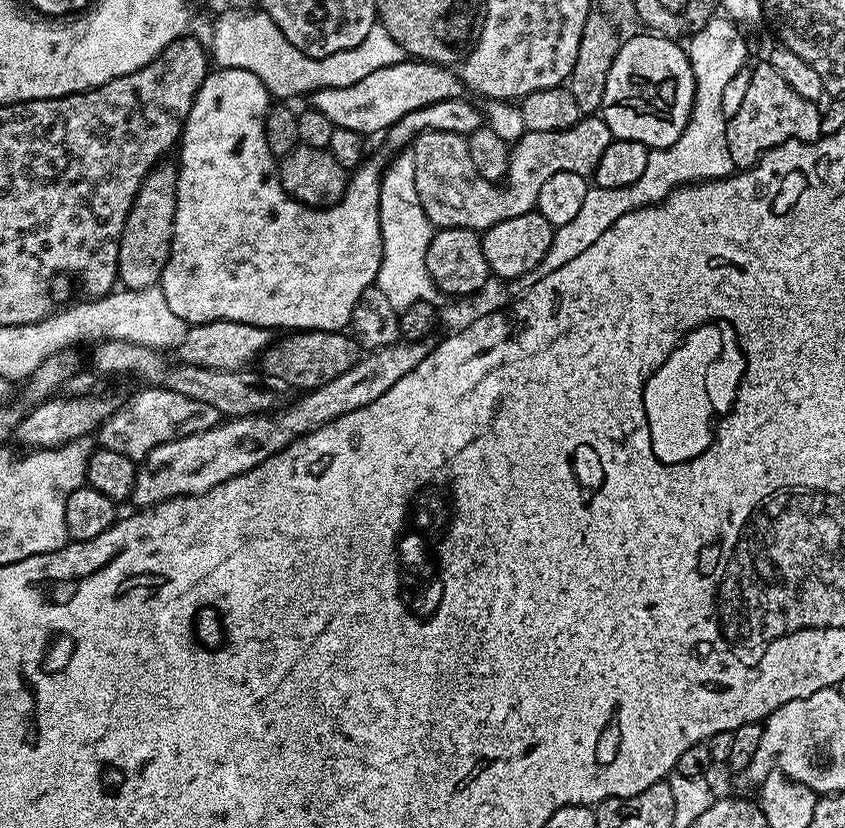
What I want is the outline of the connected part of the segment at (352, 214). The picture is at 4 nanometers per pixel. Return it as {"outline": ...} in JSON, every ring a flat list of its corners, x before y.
{"outline":[[217,67,215,70,209,71,208,76,202,82,202,86,198,90,198,94,194,98,194,102,190,106,190,114,184,120,184,127,180,133,178,141,178,150,180,148,180,160,178,159,178,171,176,173,176,221,174,222,174,234,172,235,172,252,168,256,168,261,164,267,164,273,160,275,158,287,166,294,166,303,170,305,170,310,174,310,174,314,178,314,178,318,182,318,189,324,205,324,211,320,233,320,234,322,246,322,254,326,262,326,269,330,277,330,276,328,288,328,284,330,311,330,313,332,338,332,347,329,352,323,352,311,358,302,360,295,373,287,376,275,380,269,382,262,382,236,380,235,380,178,382,175,382,164,371,158,365,159,360,167,351,173,348,181,348,188,344,191,344,196,334,206,329,208,307,208,304,204,292,199,279,182,274,182,274,168,268,164,264,164,264,156,266,157,266,145,264,142,264,119,270,107,270,93,268,87,259,80,254,74,250,74,250,70,234,70,233,68]]}

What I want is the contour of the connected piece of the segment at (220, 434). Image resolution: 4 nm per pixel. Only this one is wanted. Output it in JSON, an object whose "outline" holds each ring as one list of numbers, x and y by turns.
{"outline":[[418,340,388,344,385,348,361,355,356,364,350,366,346,374,338,374,334,382,326,382,320,388,305,391,301,395,304,397,297,404,290,405,285,412,228,418,216,423,210,430,179,436,177,440,154,446,154,450,147,452,139,461,131,503,134,502,138,508,150,508,164,500,209,492,214,490,214,486,238,474,246,474,246,470,254,470,254,466,266,462,266,458,280,452,296,437,304,436,334,418,342,418,342,414,350,414,350,410,370,406,370,402,382,398,382,394,386,394,386,390,390,390,398,378,406,378,406,374,410,374,418,362,428,356,429,351,429,345]]}

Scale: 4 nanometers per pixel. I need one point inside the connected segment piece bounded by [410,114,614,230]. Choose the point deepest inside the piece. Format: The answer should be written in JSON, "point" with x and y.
{"point":[453,195]}

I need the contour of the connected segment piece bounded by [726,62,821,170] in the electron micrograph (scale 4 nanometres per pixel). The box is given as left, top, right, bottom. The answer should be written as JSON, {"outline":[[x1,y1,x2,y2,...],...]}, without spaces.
{"outline":[[767,62,751,69,750,87,738,114,727,117,726,146,730,146,732,167,736,170,752,168,765,152,788,140,811,142,820,139,821,109,813,101,802,98,778,75]]}

